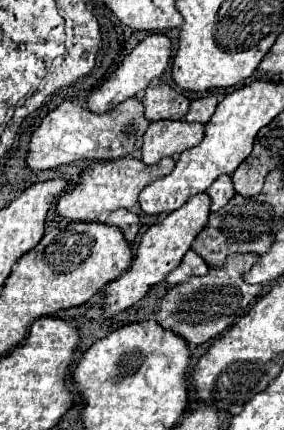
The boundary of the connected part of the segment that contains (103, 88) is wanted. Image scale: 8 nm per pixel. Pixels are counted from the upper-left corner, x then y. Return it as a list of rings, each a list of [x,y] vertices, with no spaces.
[[[152,33],[148,35],[142,43],[138,43],[132,53],[120,63],[120,67],[88,97],[88,109],[94,113],[106,113],[110,109],[114,109],[118,103],[126,101],[128,97],[134,97],[138,93],[142,93],[152,79],[160,77],[168,63],[170,63],[170,53],[172,53],[172,41],[170,37],[166,37],[164,33]]]

